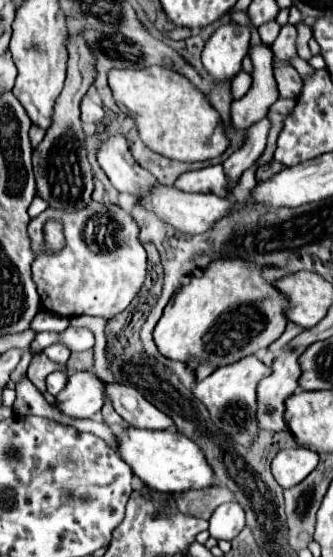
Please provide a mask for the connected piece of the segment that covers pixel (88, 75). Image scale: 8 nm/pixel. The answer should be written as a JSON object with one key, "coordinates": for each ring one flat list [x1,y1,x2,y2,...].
{"coordinates":[[82,33,70,37,68,55,70,59,68,59,66,83,54,103,52,125,46,129,46,137,32,153,32,165,34,165,38,195,42,195,42,199,46,199,50,207,74,211,90,203,90,195,94,189,92,169,86,157,86,143,84,143,86,135,84,135,82,119,80,119,80,101,96,79,96,57]]}

